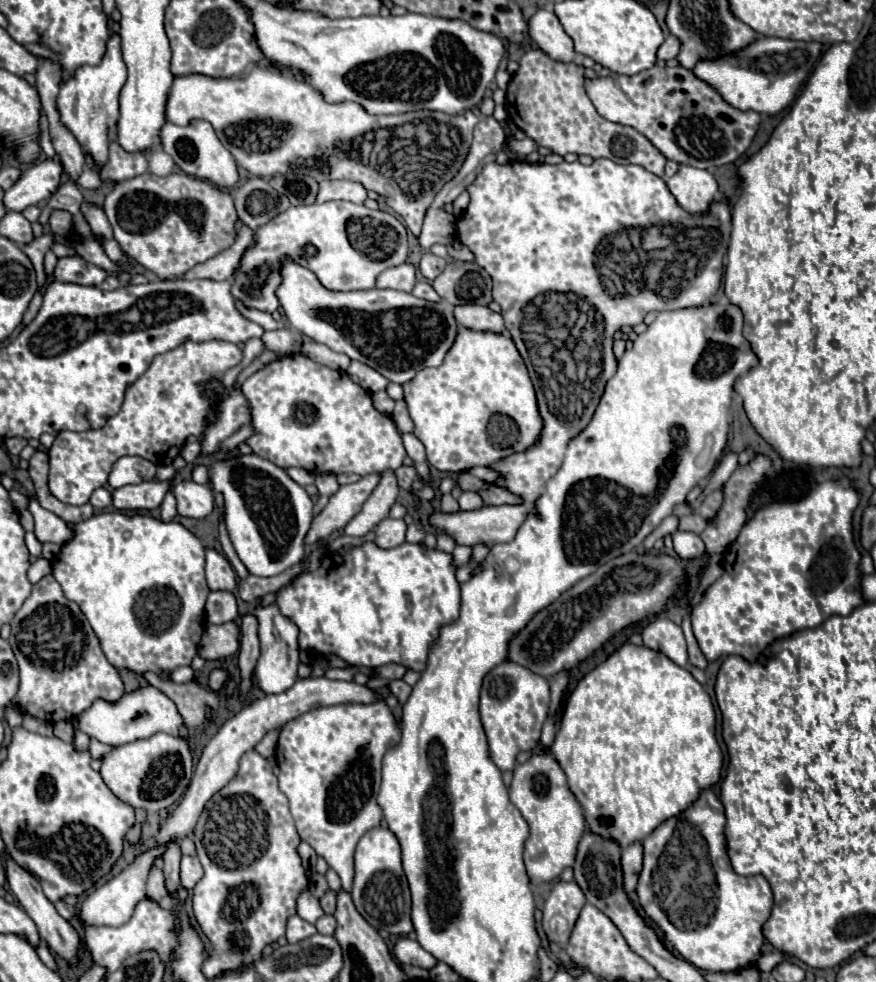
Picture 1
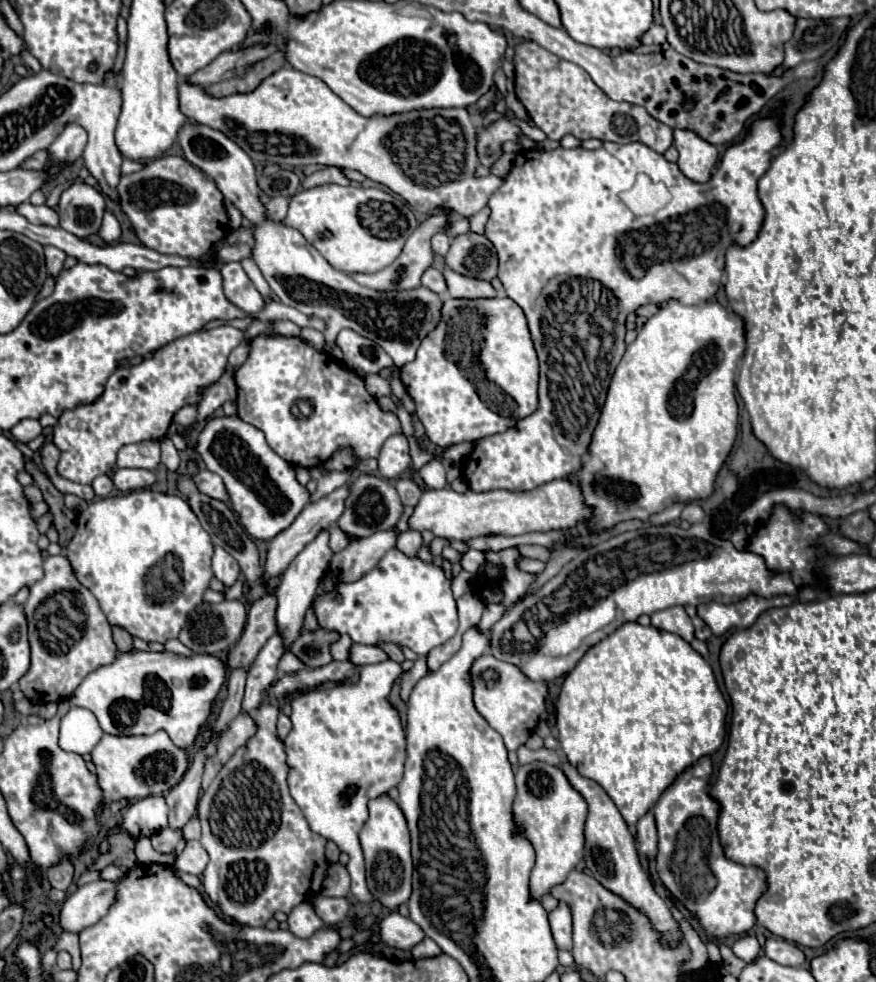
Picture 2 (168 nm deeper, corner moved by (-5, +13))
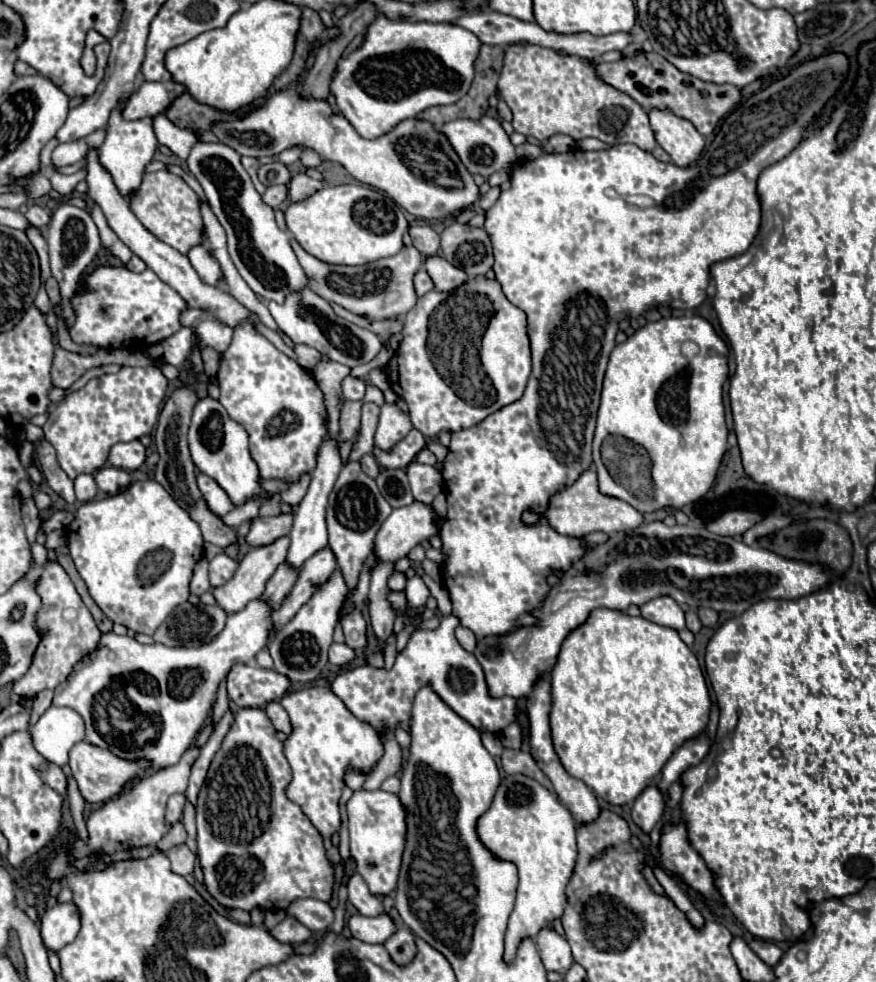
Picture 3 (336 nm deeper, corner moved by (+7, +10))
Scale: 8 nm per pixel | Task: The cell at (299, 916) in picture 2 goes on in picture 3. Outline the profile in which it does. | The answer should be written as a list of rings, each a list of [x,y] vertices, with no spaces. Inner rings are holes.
[[[287,916],[287,918],[285,918],[283,922],[279,922],[275,928],[271,928],[269,934],[271,934],[275,940],[279,940],[279,942],[283,942],[283,944],[291,944],[291,946],[301,944],[301,942],[307,942],[309,936],[311,936],[311,932],[309,932],[301,922],[297,922],[297,920],[291,918],[291,916]]]

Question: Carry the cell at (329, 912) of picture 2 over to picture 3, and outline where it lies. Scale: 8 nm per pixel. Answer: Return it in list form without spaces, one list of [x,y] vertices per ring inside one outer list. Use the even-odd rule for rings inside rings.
[[[315,898],[293,900],[287,908],[287,914],[307,926],[311,932],[323,932],[333,924],[333,910],[327,902]]]

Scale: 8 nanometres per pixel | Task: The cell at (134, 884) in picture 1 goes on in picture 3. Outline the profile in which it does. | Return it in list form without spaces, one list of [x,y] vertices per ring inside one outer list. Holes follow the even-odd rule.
[[[73,902],[57,904],[41,916],[41,938],[47,950],[59,952],[79,932],[79,910]]]

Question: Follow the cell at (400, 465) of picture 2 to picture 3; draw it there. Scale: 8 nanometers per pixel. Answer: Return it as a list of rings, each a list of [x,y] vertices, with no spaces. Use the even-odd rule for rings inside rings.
[[[395,402],[383,404],[377,434],[375,434],[375,446],[389,450],[393,444],[405,438],[411,430],[413,430],[413,424],[407,412],[403,412]]]

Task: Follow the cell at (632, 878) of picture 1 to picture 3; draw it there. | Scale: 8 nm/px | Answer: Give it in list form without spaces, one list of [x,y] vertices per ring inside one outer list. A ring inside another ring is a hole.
[[[651,782],[637,798],[631,810],[631,818],[633,822],[645,830],[651,832],[655,828],[655,824],[661,820],[665,810],[665,802],[663,802],[663,794],[657,788],[657,782]]]

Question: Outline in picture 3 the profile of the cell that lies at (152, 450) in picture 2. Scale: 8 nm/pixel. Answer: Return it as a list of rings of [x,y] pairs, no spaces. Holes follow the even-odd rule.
[[[139,440],[133,442],[119,442],[109,452],[109,462],[115,468],[123,470],[137,470],[145,462],[145,446]]]

